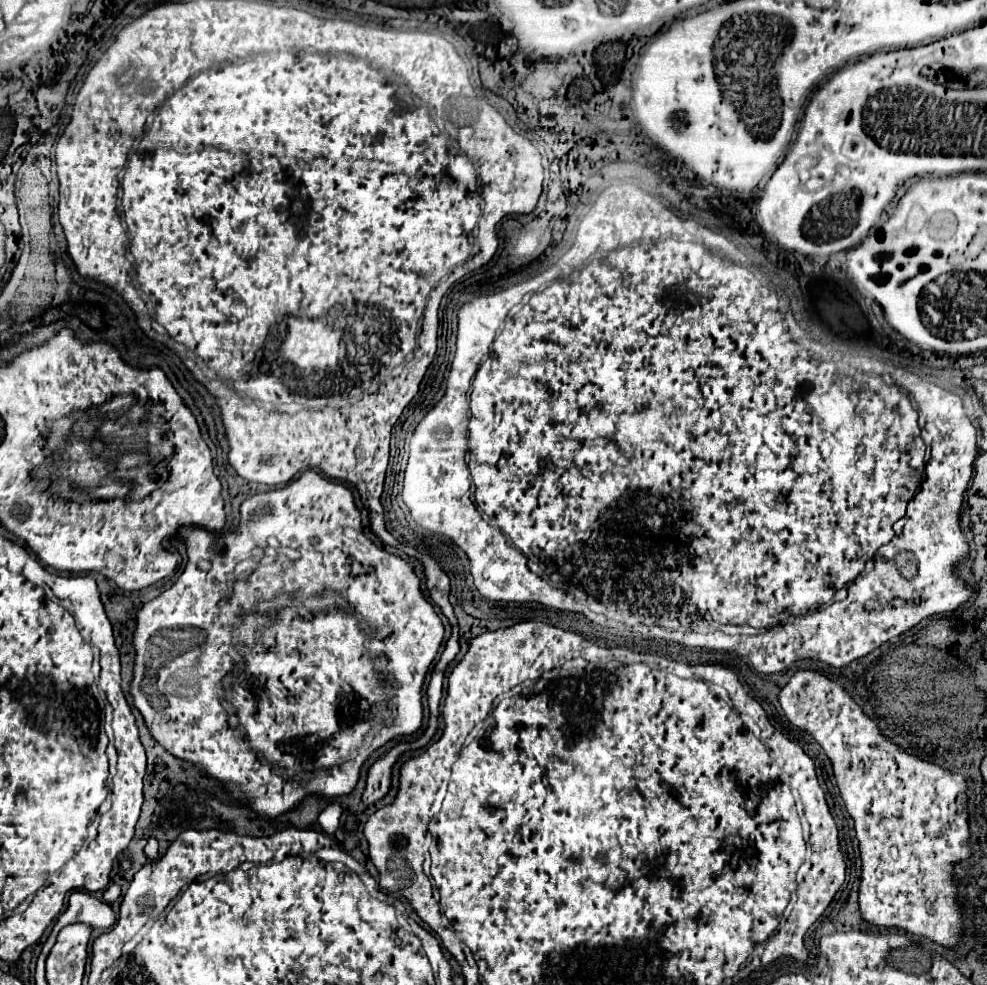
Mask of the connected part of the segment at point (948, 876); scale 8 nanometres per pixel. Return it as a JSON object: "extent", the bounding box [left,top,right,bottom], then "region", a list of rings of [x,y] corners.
{"extent":[780,672,970,948],"region":[[[796,672],[780,692],[780,706],[794,726],[810,732],[812,738],[824,748],[826,756],[832,762],[844,806],[856,824],[856,836],[860,840],[862,858],[862,878],[858,896],[862,918],[876,926],[892,926],[902,928],[910,934],[926,936],[948,948],[958,944],[962,932],[962,916],[956,904],[956,892],[954,888],[950,888],[950,884],[954,884],[954,862],[970,856],[966,810],[968,798],[964,794],[964,778],[936,764],[918,760],[906,754],[896,744],[892,744],[886,736],[880,734],[874,722],[862,712],[862,708],[848,696],[848,692],[840,684],[824,678],[818,672]]]}

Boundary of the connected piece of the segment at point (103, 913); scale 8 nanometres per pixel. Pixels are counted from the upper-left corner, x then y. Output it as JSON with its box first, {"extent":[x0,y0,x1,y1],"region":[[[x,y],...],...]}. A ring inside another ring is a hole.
{"extent":[40,890,116,962],"region":[[[82,890],[72,892],[66,912],[62,912],[62,916],[56,920],[54,930],[52,930],[52,936],[48,938],[48,942],[44,944],[44,948],[40,952],[40,960],[42,962],[46,960],[48,950],[54,944],[54,936],[56,936],[56,932],[60,928],[64,928],[68,924],[74,924],[74,922],[84,922],[84,924],[90,924],[92,928],[108,928],[108,926],[114,924],[114,920],[116,918],[114,918],[114,912],[112,912],[110,904],[98,900],[90,892],[82,892]]]}

